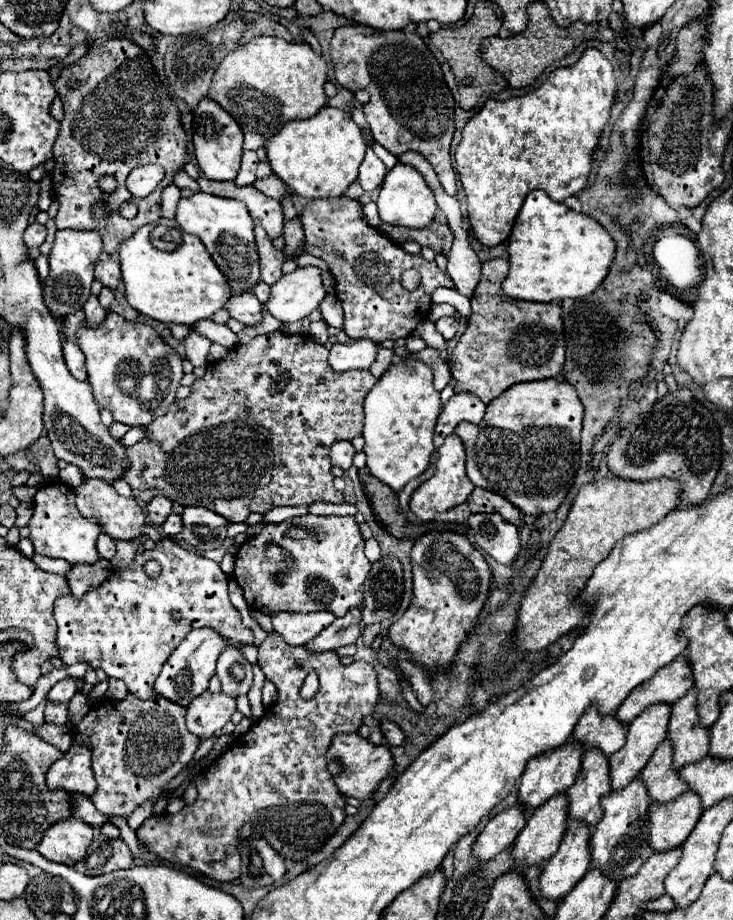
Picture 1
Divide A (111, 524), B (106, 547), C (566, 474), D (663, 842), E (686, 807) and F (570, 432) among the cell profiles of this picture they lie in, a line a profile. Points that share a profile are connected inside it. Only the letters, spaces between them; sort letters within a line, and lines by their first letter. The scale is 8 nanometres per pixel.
A
B
C F
D E

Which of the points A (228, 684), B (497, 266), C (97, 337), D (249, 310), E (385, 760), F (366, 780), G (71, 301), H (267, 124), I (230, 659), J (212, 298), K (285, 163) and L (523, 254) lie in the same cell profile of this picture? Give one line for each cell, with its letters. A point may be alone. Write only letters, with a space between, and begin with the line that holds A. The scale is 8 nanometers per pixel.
A I
B
C
D
E F
G
H
J
K
L

